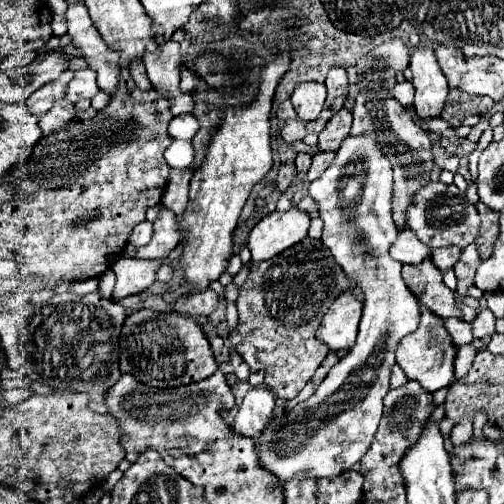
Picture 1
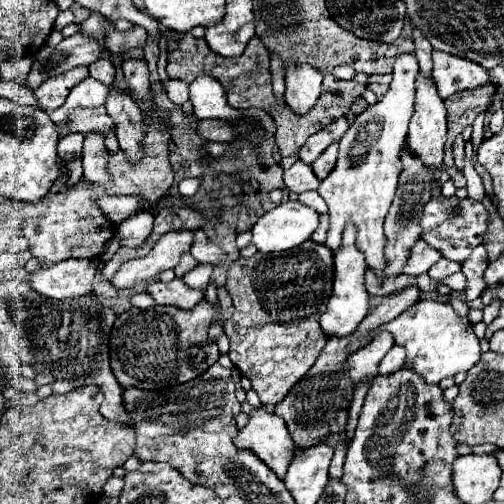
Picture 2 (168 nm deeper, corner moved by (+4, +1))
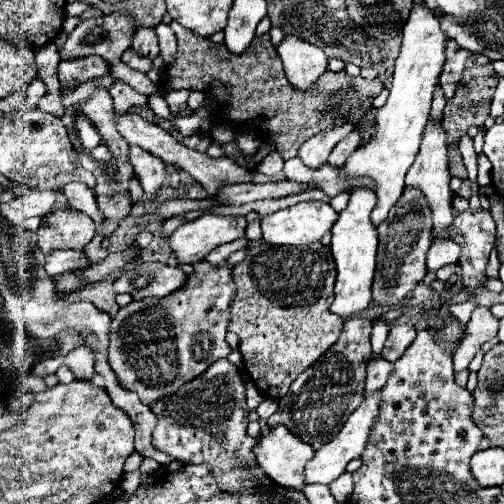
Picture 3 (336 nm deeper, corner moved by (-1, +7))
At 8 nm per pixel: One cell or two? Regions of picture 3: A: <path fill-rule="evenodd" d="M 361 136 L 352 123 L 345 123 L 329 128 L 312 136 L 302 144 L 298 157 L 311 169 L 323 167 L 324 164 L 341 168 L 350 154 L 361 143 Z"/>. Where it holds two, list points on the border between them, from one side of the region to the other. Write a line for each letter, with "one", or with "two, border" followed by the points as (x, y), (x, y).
A: two, border (355, 129), (352, 129), (331, 150), (327, 157), (327, 163)

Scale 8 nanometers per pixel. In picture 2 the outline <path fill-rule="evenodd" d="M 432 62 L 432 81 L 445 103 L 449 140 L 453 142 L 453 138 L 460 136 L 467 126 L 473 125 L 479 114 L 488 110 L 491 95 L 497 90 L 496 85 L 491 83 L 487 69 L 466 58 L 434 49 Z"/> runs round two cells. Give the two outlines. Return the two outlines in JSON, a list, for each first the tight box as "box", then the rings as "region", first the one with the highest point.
[{"box":[432,49,490,101],"region":[[[434,49],[432,62],[432,81],[443,101],[460,90],[475,89],[490,82],[489,71],[466,58]]]},{"box":[444,81,496,142],"region":[[[490,81],[475,89],[460,90],[444,101],[451,142],[467,126],[473,125],[479,114],[488,110],[491,95],[496,90],[496,85]]]}]

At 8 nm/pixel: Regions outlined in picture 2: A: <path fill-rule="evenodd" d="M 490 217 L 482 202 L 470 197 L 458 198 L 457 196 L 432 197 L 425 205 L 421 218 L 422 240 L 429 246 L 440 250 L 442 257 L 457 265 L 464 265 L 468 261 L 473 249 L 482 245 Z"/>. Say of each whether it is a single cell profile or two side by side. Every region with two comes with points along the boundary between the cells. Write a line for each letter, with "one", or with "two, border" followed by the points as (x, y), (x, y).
A: one

